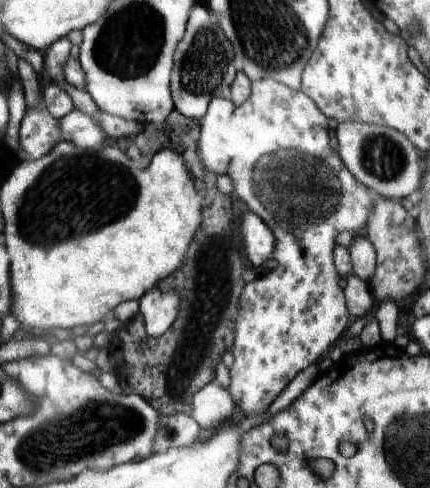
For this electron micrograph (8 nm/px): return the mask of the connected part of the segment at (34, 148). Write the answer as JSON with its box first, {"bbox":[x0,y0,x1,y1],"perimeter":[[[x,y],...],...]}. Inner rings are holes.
{"bbox":[19,102,59,161],"perimeter":[[[43,102],[41,108],[26,111],[19,129],[19,146],[31,161],[42,158],[59,140],[58,123]]]}

